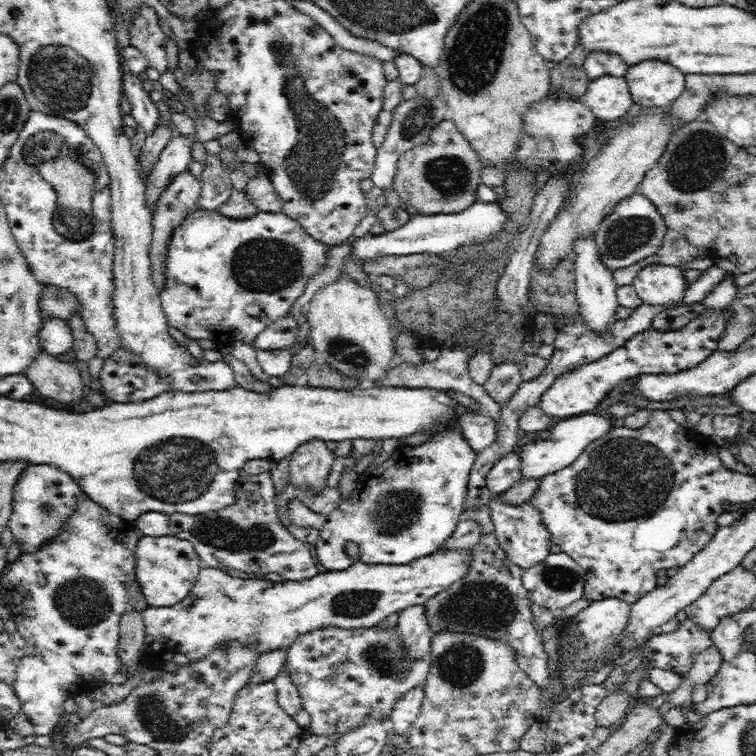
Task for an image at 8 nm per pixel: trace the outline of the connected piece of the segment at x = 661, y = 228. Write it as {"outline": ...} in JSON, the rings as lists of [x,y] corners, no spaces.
{"outline":[[[634,192],[631,196],[617,202],[608,217],[600,222],[594,236],[600,258],[608,270],[618,270],[632,266],[643,258],[654,254],[662,246],[667,224],[657,212],[655,204],[643,194]]]}

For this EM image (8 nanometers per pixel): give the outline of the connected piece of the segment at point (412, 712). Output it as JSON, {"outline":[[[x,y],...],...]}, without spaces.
{"outline":[[[420,687],[398,700],[388,718],[390,729],[397,734],[407,734],[408,728],[418,718],[422,699],[424,699],[424,688]]]}

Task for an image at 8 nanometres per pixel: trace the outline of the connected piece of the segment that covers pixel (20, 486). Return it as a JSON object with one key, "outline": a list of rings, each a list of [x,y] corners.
{"outline":[[[28,464],[16,484],[12,514],[7,522],[7,528],[12,532],[15,540],[20,542],[21,553],[36,552],[40,544],[44,544],[44,541],[55,535],[77,504],[77,500],[84,496],[85,493],[77,487],[72,476],[55,465]]]}

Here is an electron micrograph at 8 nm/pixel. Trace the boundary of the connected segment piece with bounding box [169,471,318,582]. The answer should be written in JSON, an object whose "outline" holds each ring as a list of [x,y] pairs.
{"outline":[[[270,472],[242,474],[235,484],[235,503],[218,511],[198,515],[169,515],[169,535],[187,540],[210,568],[229,568],[248,576],[270,572],[282,575],[284,581],[300,582],[318,574],[311,546],[298,540],[280,521],[276,491]]]}

